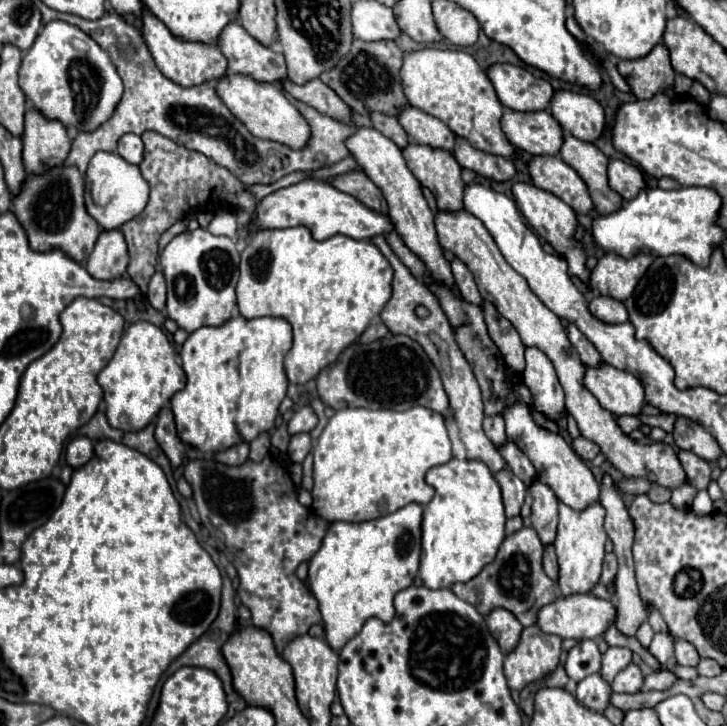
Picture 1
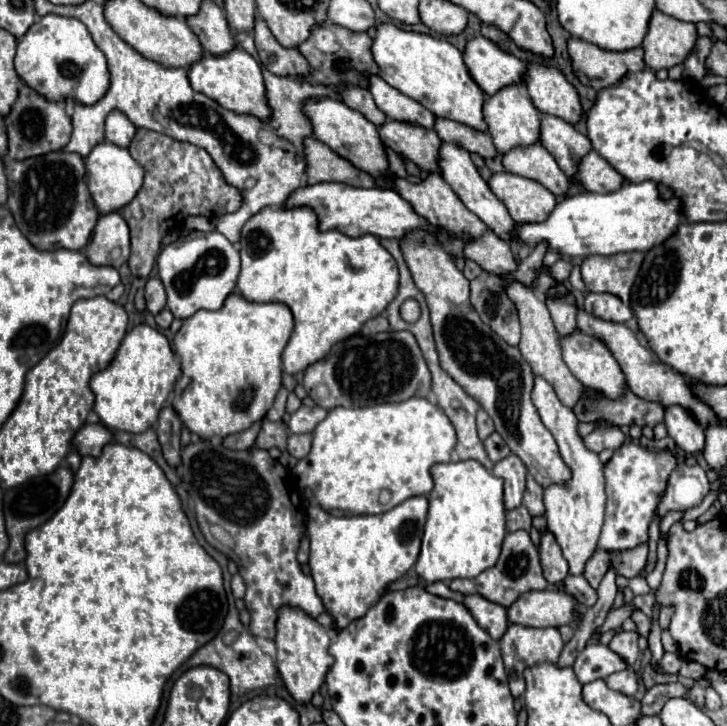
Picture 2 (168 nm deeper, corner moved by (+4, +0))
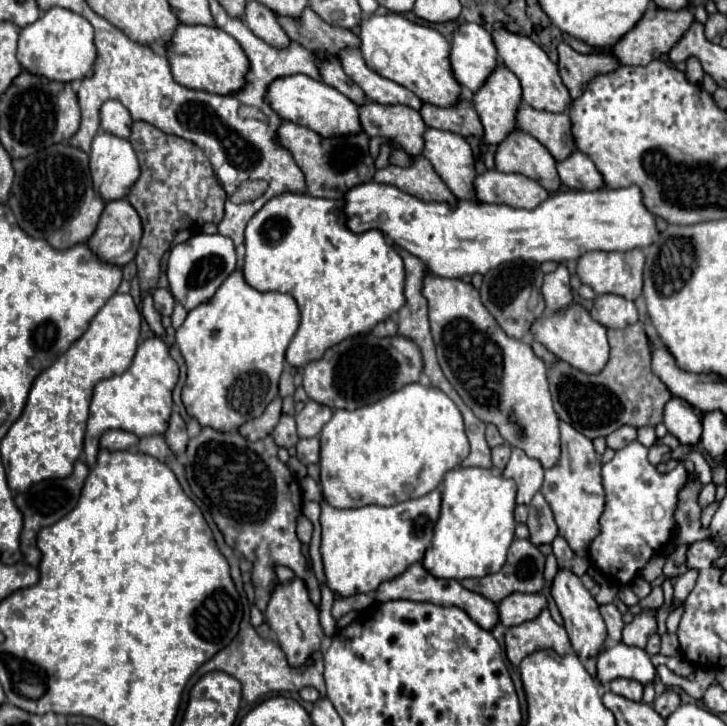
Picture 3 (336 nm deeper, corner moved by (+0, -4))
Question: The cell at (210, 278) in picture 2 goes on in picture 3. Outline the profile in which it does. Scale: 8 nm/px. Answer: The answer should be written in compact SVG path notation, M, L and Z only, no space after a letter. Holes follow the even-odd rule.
M197 234L177 244L167 260L167 280L173 298L189 312L215 296L215 290L237 270L237 256L231 238L223 234Z

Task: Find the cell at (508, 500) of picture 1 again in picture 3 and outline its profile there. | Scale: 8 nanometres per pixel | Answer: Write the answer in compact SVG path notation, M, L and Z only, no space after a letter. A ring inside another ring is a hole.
M513 448L511 460L503 470L503 478L511 478L517 484L517 504L529 504L535 492L543 484L543 468L537 460L529 458L523 450Z

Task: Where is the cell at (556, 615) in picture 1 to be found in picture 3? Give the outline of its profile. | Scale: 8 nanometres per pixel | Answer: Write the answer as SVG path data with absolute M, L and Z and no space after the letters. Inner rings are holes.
M511 594L499 604L499 620L503 626L517 626L535 620L547 608L543 594Z

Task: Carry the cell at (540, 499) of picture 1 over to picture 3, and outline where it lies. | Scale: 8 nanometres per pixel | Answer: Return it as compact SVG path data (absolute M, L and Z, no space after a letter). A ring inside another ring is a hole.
M559 568L555 578L553 578L553 584L551 584L551 596L553 596L561 616L565 620L565 630L569 634L573 650L581 658L597 656L603 650L603 644L605 644L605 638L607 638L607 630L605 630L605 622L603 622L603 618L599 614L599 604L595 602L591 592L583 586L579 576L575 576L567 568Z

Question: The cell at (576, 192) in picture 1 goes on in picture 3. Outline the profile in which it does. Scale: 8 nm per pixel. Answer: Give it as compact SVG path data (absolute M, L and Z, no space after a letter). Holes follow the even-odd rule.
M515 130L509 134L495 152L495 166L499 172L519 172L539 182L547 192L561 188L557 174L557 162L551 152L539 144L533 136Z

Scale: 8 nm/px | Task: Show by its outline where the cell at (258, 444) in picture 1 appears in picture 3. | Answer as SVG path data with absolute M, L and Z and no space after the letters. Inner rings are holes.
M283 414L271 436L273 436L273 440L275 440L277 446L291 450L297 444L297 440L299 440L297 430L295 430L295 418Z

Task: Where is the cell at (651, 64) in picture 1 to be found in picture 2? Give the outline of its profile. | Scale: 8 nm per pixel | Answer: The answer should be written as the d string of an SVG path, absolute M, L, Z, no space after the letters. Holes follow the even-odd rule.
M569 38L567 40L567 52L571 58L571 68L579 82L583 86L591 86L595 90L603 86L611 86L615 78L621 78L627 74L627 70L643 70L643 50L623 50L623 52L611 52L601 50L599 46Z

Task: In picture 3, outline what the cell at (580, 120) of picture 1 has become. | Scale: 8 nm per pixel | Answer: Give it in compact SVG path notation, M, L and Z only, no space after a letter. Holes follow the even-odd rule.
M499 24L495 26L491 36L495 40L499 60L503 60L503 64L519 78L525 104L533 106L535 110L545 110L545 112L567 112L567 106L571 104L571 96L569 96L567 86L563 86L563 80L559 78L557 64L553 64L549 56L533 40L529 40L527 36L511 34Z

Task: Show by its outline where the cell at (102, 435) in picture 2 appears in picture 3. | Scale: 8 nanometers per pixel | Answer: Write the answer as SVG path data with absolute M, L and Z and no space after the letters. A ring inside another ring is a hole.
M107 430L101 440L99 440L99 448L103 450L127 450L127 448L133 448L137 444L137 436L131 434L131 432L125 432L125 430Z

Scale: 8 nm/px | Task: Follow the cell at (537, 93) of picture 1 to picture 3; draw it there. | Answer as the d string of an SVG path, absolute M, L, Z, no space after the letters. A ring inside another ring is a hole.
M461 24L451 42L451 68L457 82L475 92L483 86L483 78L499 66L499 54L491 34L479 24Z

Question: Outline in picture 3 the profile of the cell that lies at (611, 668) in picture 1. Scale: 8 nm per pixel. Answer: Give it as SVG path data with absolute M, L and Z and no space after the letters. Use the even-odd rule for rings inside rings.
M645 610L641 614L637 614L633 618L631 624L627 624L623 628L623 638L621 642L627 646L637 646L637 648L645 648L647 638L657 632L657 620L655 614L651 610Z

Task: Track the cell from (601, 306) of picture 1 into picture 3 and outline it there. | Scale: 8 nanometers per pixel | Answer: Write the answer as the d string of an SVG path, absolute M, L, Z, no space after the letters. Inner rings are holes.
M617 294L597 296L591 318L595 318L605 328L627 328L639 320L637 306Z

